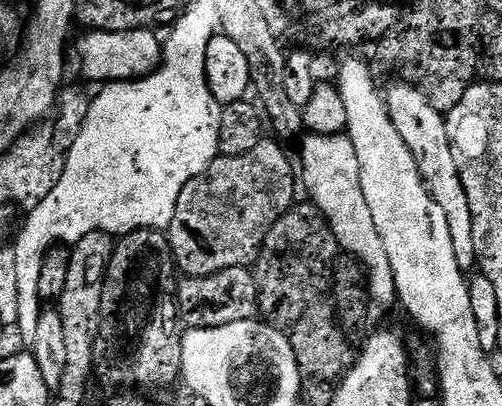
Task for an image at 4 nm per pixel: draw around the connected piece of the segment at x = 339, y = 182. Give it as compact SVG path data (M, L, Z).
M311 133L302 138L303 173L301 181L307 184L310 204L323 212L333 235L337 239L340 250L350 255L358 264L362 265L367 274L367 288L371 291L372 302L379 305L395 305L397 294L395 291L395 276L393 263L389 263L389 254L385 251L385 243L381 239L381 231L377 231L377 223L373 221L373 211L365 201L365 191L361 189L361 167L357 163L357 151L353 147L351 138L343 133Z

